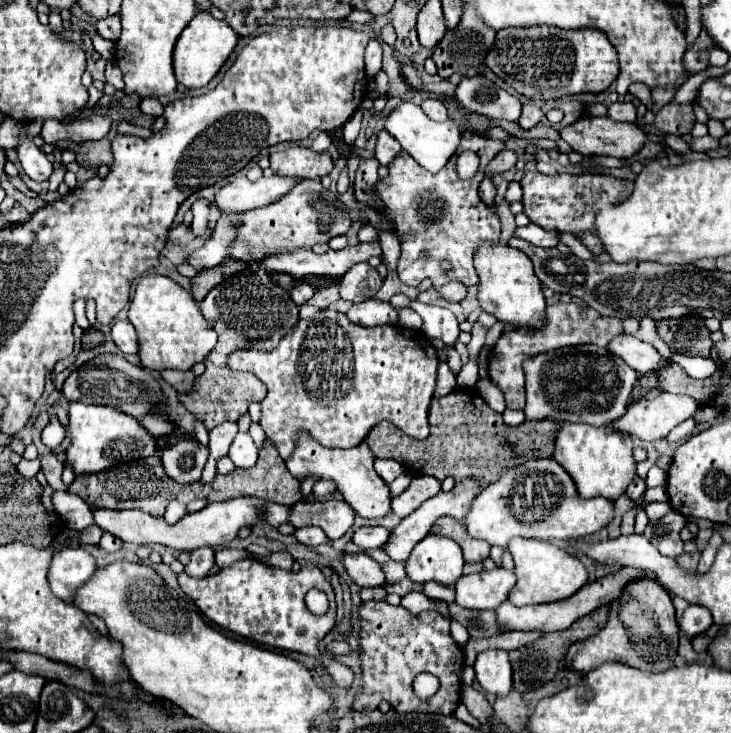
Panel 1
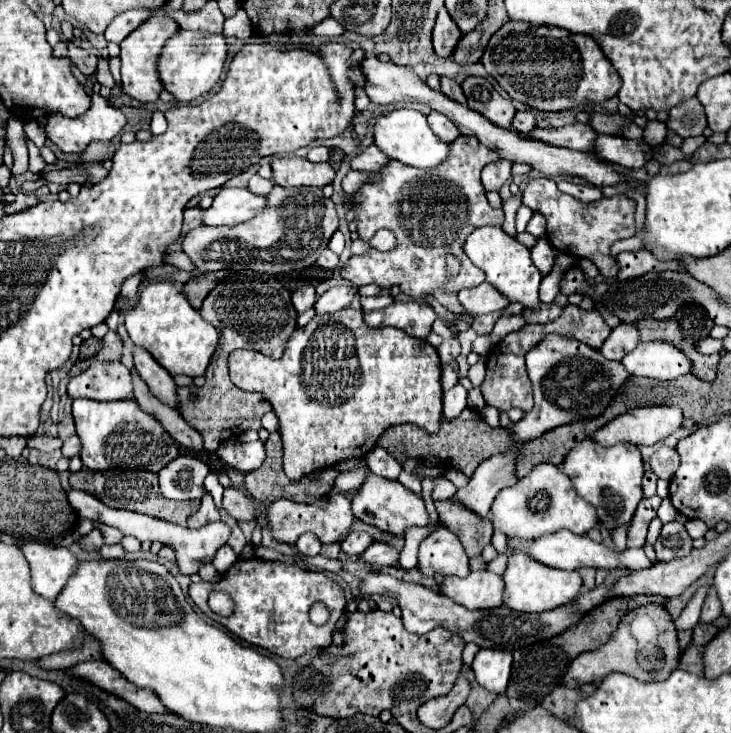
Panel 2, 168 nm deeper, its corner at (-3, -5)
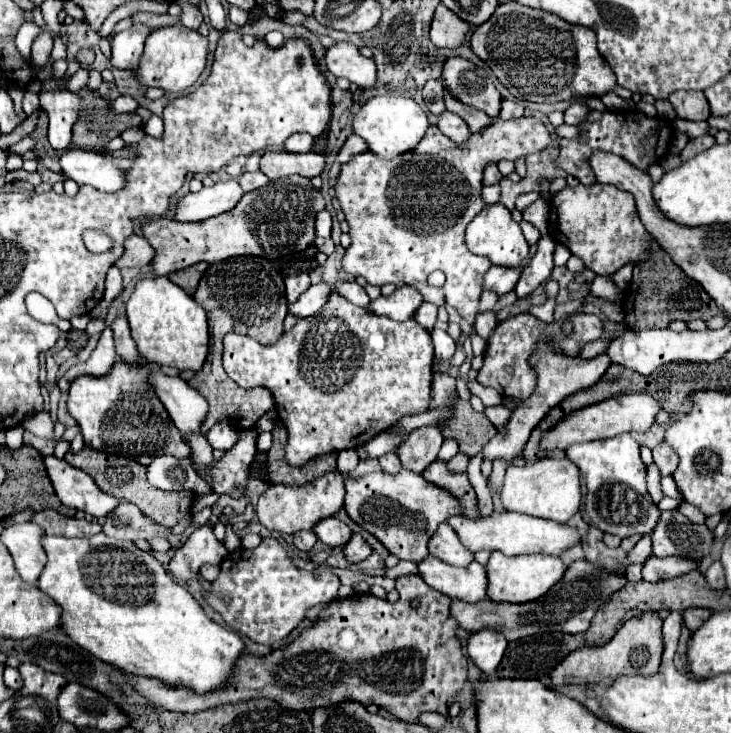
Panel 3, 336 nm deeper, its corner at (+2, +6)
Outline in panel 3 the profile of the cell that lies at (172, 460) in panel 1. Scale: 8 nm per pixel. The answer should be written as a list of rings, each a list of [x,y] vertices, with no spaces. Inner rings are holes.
[[[157,456],[147,466],[147,480],[161,490],[189,490],[195,492],[195,496],[211,492],[207,482],[197,476],[189,458],[179,460],[175,456]]]

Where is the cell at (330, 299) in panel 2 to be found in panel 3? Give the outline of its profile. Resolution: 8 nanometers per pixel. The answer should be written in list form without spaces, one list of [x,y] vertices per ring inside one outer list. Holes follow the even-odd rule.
[[[325,282],[313,284],[307,288],[307,292],[303,292],[303,296],[299,296],[299,300],[295,304],[289,304],[289,314],[293,314],[295,318],[313,316],[327,302],[329,294],[331,294],[331,288]]]

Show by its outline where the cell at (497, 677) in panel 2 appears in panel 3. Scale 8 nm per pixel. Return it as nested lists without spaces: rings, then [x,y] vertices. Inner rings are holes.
[[[483,628],[479,632],[473,632],[467,640],[467,652],[469,652],[471,660],[487,676],[495,674],[495,670],[497,670],[497,666],[503,658],[505,648],[507,648],[505,636],[501,632],[487,630],[487,628]]]

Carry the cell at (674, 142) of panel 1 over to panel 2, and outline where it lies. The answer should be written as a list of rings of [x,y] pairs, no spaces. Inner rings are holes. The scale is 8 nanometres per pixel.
[[[648,121],[648,125],[644,127],[644,141],[652,146],[663,144],[666,133],[668,133],[668,129],[662,121]]]

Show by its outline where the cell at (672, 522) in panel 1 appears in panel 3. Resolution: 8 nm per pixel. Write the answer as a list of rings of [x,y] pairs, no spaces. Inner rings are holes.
[[[663,512],[655,530],[651,532],[653,556],[677,556],[685,560],[701,562],[711,554],[713,530],[705,524],[693,524],[681,512]]]

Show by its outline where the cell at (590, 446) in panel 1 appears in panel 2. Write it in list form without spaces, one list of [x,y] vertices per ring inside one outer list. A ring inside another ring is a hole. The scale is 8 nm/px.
[[[588,437],[568,451],[560,469],[570,477],[576,493],[596,507],[600,523],[604,523],[608,529],[616,529],[618,525],[632,521],[632,515],[642,499],[644,475],[642,457],[636,445],[616,443],[612,447],[604,447]]]

